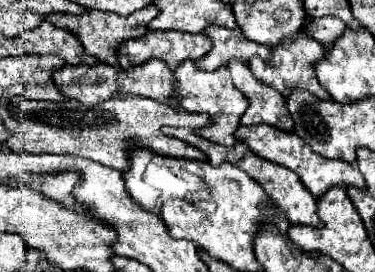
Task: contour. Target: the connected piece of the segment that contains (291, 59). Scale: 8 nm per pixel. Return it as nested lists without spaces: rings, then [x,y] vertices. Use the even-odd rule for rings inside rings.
[[[299,32],[295,34],[293,40],[287,40],[283,42],[279,48],[273,50],[273,58],[271,58],[271,68],[267,68],[267,76],[257,76],[261,82],[277,88],[281,94],[287,94],[285,90],[291,90],[291,88],[299,88],[299,90],[307,90],[307,92],[313,92],[315,96],[323,98],[323,100],[329,100],[331,94],[327,94],[327,90],[323,90],[323,86],[319,84],[317,80],[317,74],[315,74],[315,66],[317,62],[321,62],[323,58],[327,58],[327,48],[317,42],[315,38]],[[281,56],[287,56],[281,58]]]

